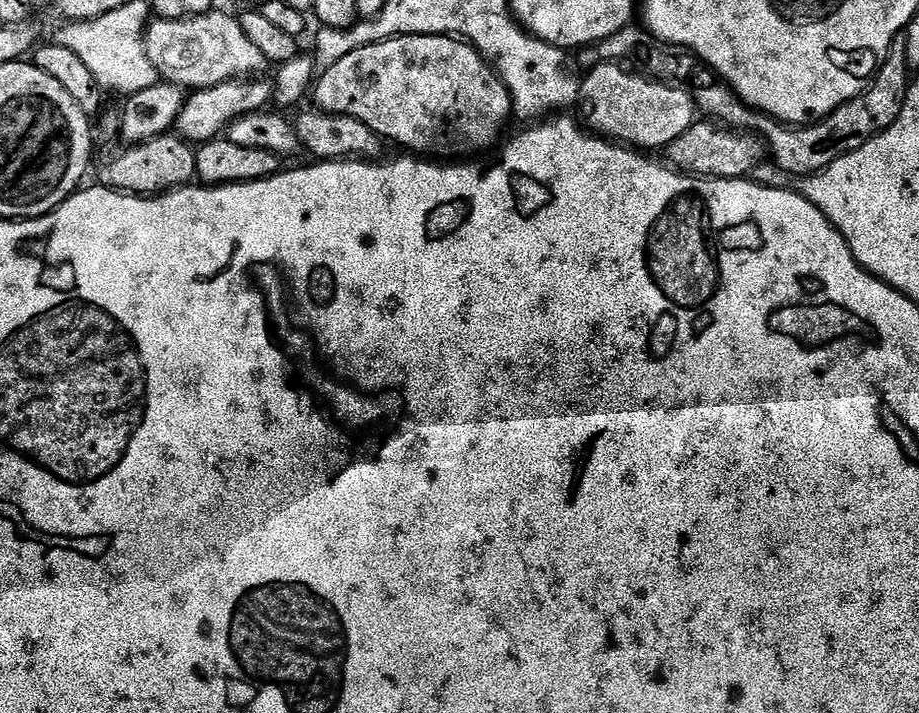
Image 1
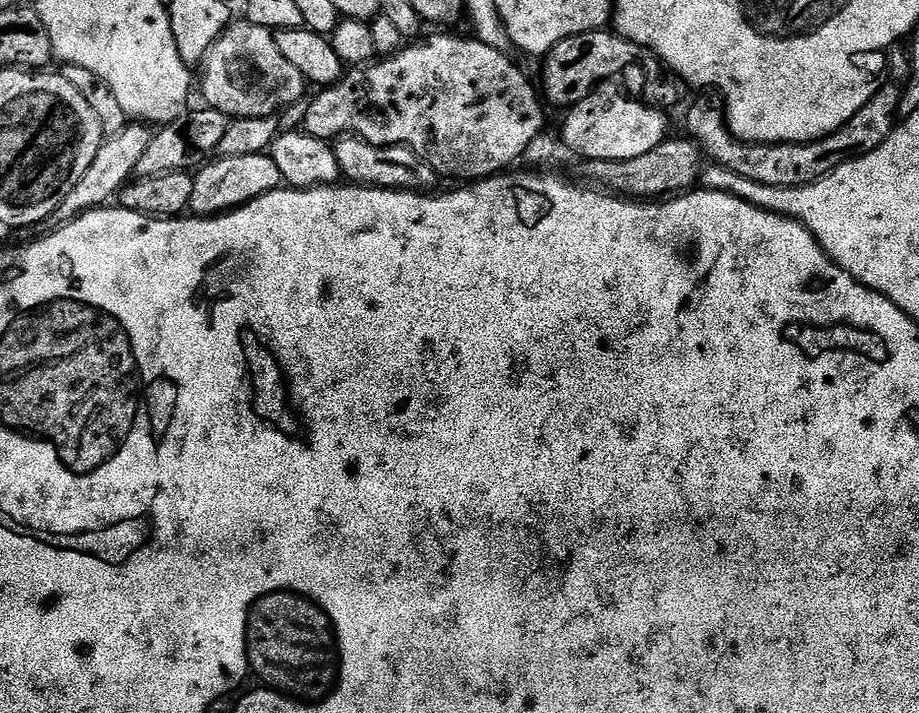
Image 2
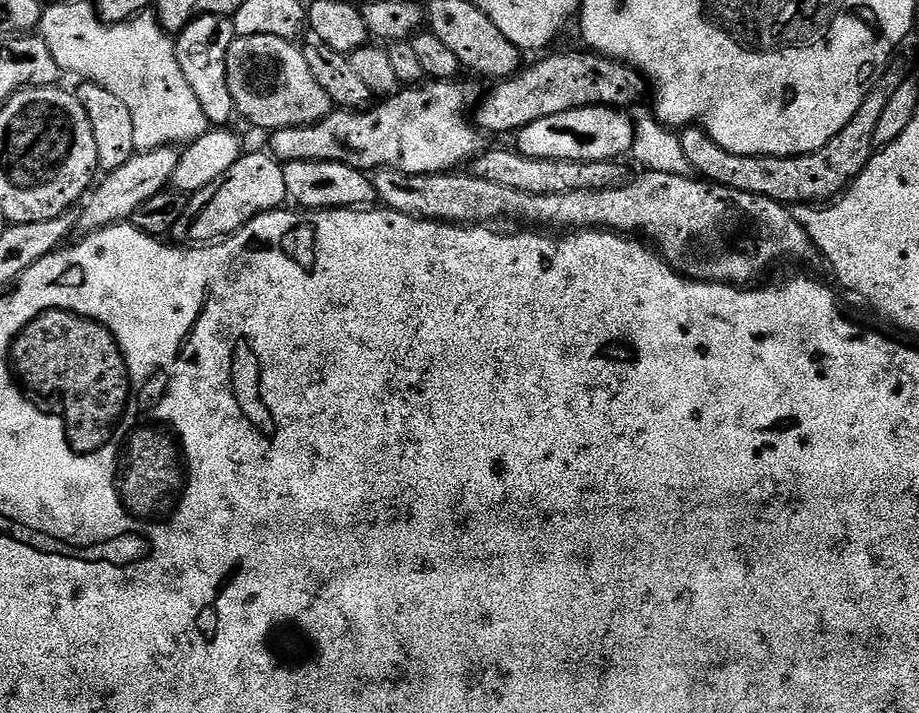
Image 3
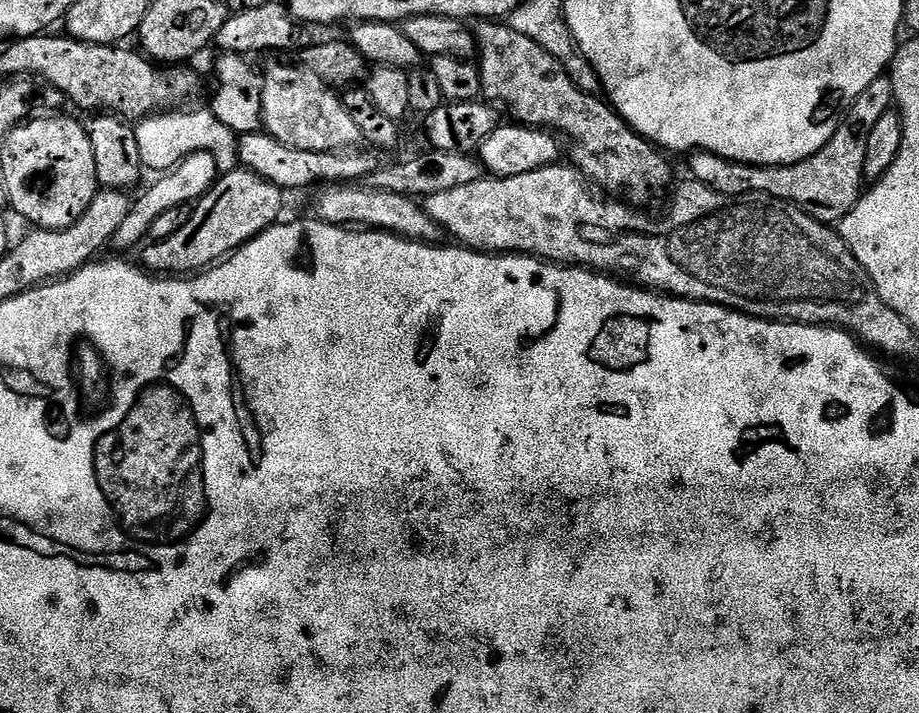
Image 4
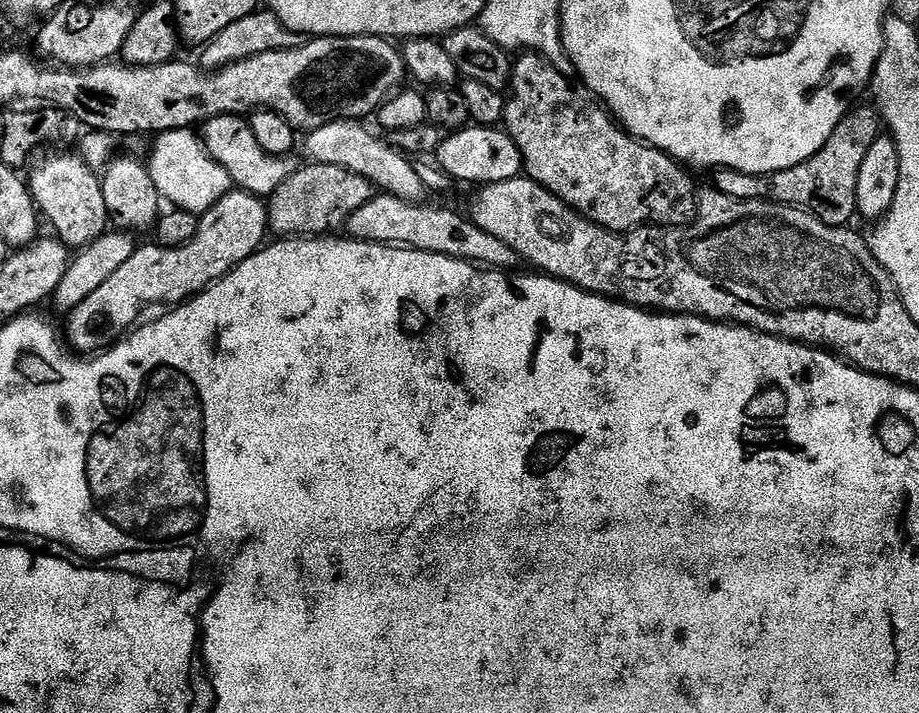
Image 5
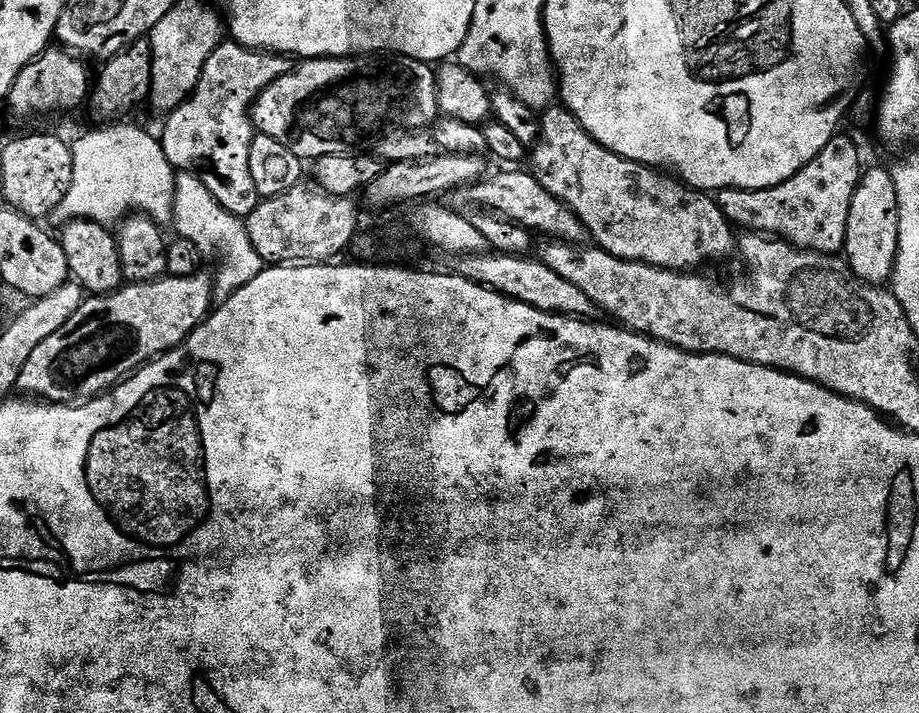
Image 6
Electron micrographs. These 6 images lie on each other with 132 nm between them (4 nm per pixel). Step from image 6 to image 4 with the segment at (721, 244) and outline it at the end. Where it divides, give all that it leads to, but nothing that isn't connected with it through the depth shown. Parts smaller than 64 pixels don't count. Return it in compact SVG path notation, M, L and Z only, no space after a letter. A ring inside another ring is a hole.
M484 22L479 26L481 28L477 27L475 34L478 45L478 67L482 78L482 96L485 101L503 106L506 112L508 107L508 112L512 115L509 117L515 123L530 128L543 128L561 137L569 136L572 139L571 163L576 171L582 173L589 182L599 186L605 193L615 194L640 210L647 209L649 207L647 204L656 204L664 195L665 197L669 195L673 187L672 168L664 158L665 153L652 141L645 140L643 136L629 128L607 99L578 90L578 86L574 86L574 82L565 74L558 58L542 50L542 46L534 42L534 38L518 34L518 30L508 27L504 22Z

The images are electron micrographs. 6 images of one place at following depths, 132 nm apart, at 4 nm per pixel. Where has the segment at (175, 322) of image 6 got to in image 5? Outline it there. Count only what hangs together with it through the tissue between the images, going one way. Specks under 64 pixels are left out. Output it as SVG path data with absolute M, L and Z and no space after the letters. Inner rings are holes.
M243 190L227 192L214 207L200 216L196 236L190 243L182 248L163 248L161 244L155 242L141 243L136 252L130 254L129 260L108 281L102 282L102 286L98 286L98 290L94 290L94 294L90 294L86 302L71 309L67 343L80 354L99 354L111 348L141 319L139 316L144 304L175 306L184 303L185 300L191 300L200 292L205 292L216 281L237 268L243 260L259 252L265 243L264 232L268 231L268 210L261 197L253 196L252 193Z

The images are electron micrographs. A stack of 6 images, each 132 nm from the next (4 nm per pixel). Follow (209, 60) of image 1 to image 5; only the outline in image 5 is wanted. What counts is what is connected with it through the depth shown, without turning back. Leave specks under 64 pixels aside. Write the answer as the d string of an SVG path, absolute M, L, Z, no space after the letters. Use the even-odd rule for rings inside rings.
M335 120L333 124L307 133L308 152L312 155L309 157L318 164L337 164L361 172L377 189L385 193L403 196L412 203L425 201L428 187L416 175L409 157L386 145L383 139L375 140L364 126L355 120Z

